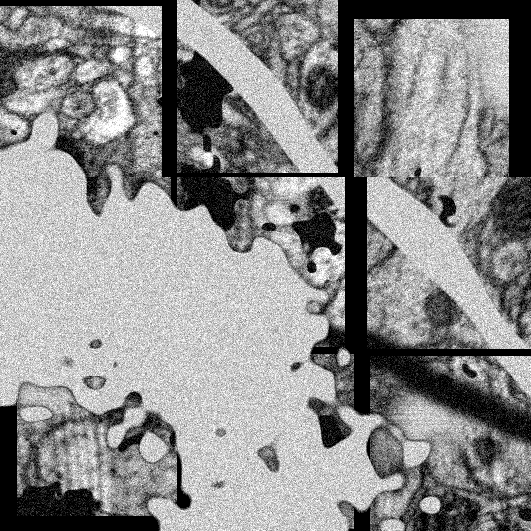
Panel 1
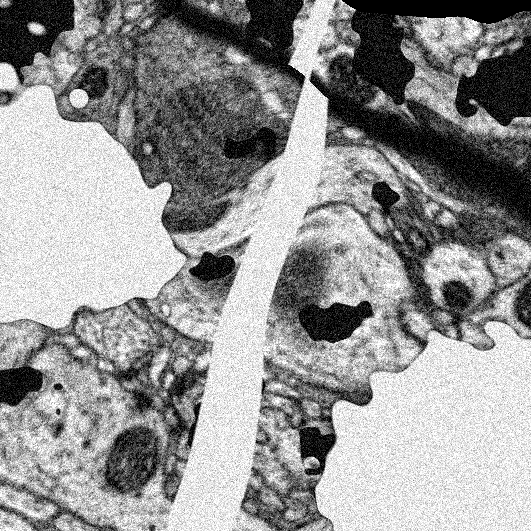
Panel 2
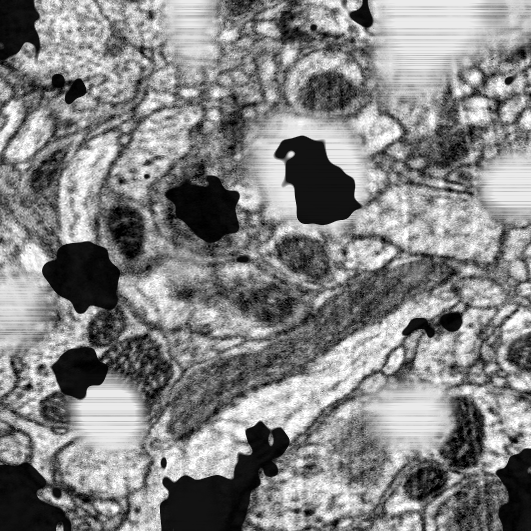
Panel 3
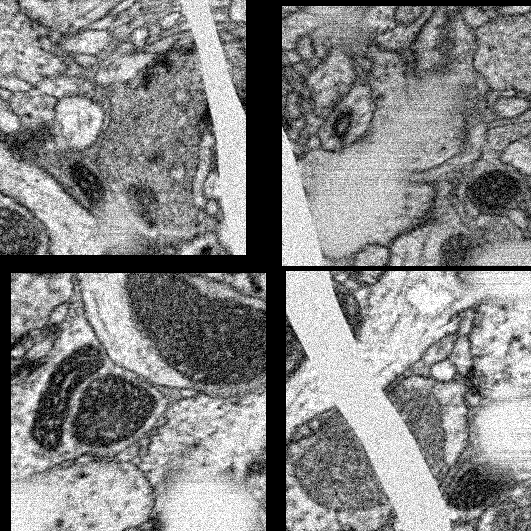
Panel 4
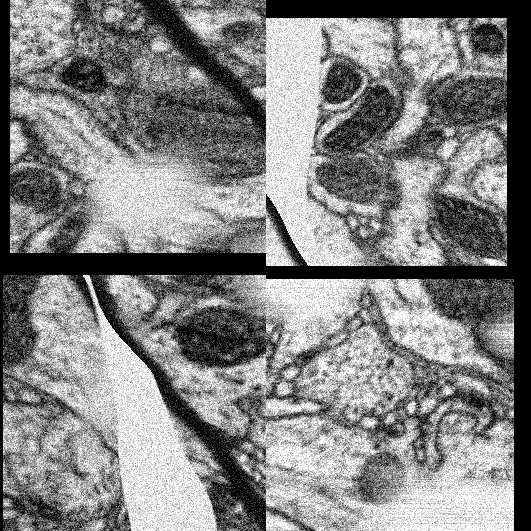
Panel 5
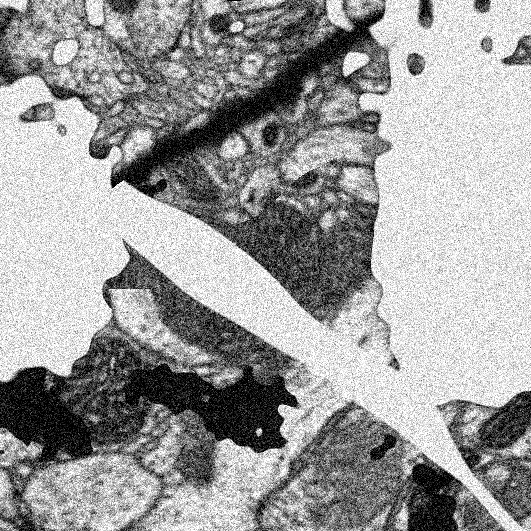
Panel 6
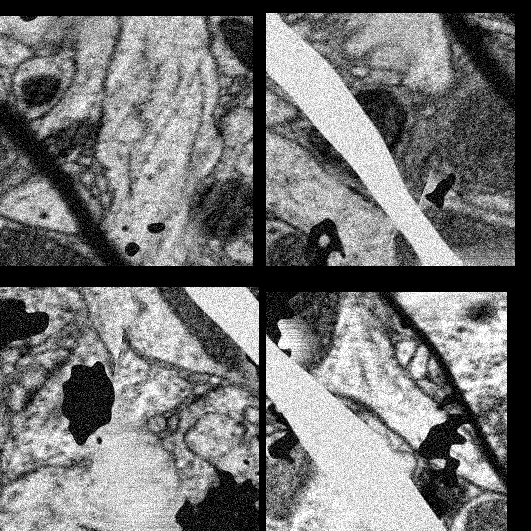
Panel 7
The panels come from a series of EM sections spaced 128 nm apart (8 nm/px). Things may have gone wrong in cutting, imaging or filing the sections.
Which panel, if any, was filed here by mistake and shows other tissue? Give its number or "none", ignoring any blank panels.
none

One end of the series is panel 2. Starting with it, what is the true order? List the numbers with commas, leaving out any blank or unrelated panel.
2, 5, 7, 1, 4, 6, 3

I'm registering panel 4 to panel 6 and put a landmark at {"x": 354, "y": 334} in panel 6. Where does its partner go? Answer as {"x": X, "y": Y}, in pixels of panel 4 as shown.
{"x": 307, "y": 380}

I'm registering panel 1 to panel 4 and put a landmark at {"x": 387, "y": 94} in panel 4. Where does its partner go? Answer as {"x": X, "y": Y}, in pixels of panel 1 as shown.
{"x": 364, "y": 105}

